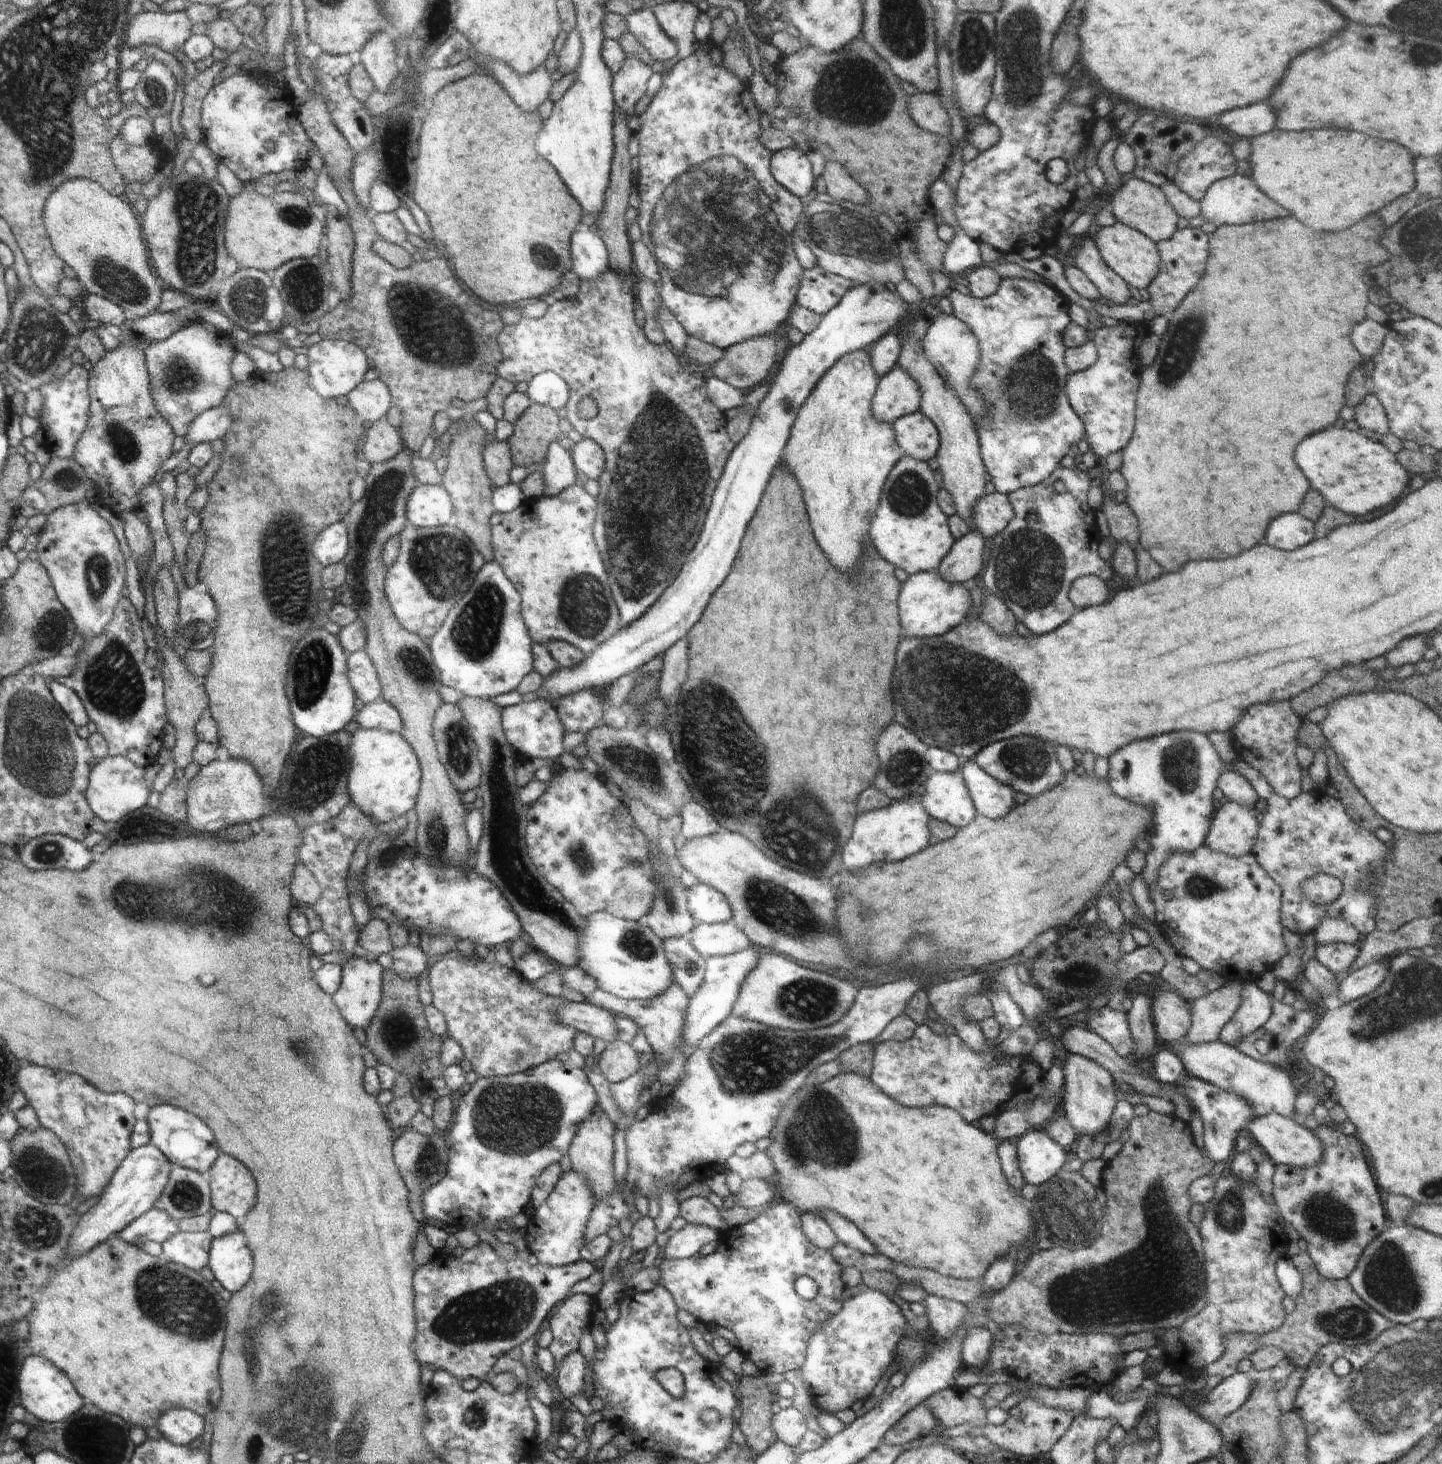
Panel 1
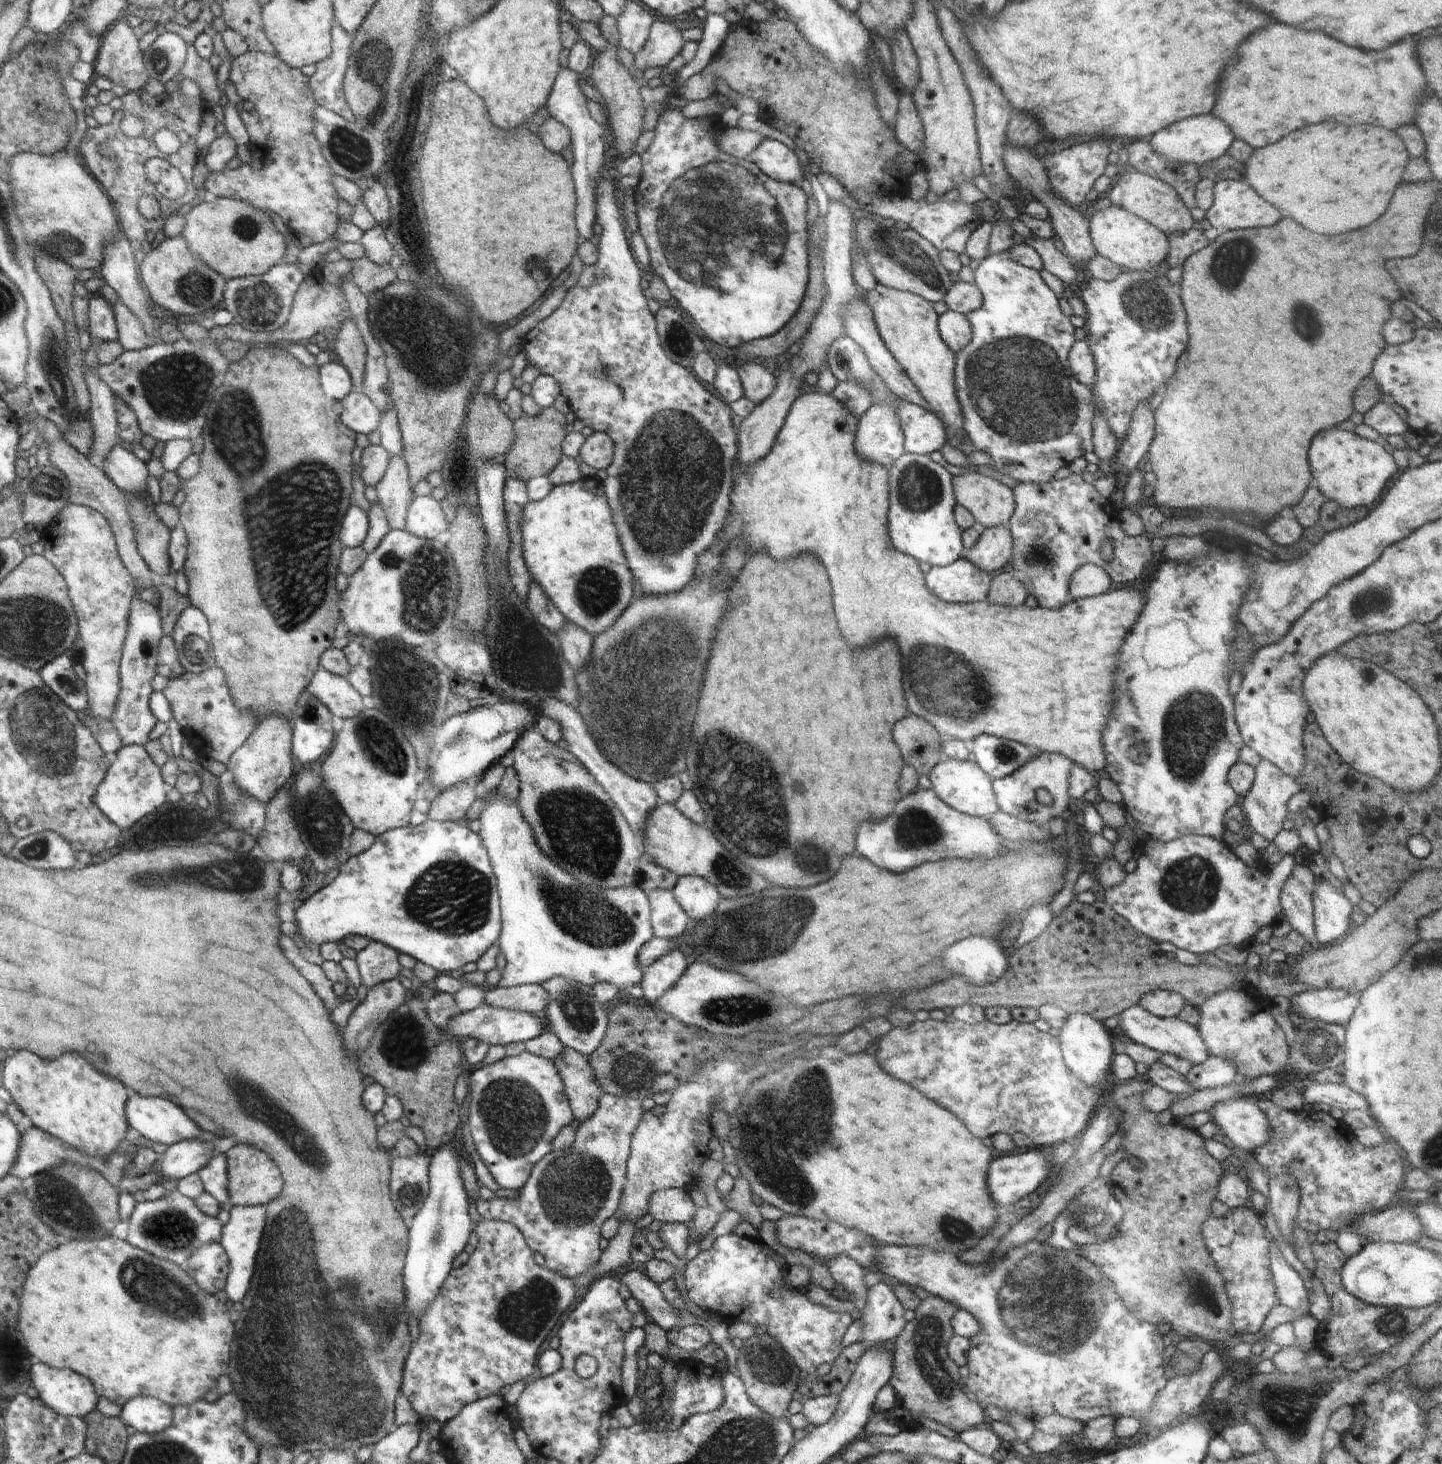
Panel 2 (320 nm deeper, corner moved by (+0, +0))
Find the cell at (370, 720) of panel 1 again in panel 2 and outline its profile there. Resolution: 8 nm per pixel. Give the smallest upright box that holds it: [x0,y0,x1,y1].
[305,667,364,719]

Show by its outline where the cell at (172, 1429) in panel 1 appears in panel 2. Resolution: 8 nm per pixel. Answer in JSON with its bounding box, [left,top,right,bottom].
[120,1396,172,1433]

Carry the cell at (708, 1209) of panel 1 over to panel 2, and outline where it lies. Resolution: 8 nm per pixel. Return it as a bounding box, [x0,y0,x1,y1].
[648,1188,695,1236]

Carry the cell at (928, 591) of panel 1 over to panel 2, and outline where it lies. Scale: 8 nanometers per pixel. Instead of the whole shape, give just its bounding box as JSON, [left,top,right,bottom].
[925,557,991,603]

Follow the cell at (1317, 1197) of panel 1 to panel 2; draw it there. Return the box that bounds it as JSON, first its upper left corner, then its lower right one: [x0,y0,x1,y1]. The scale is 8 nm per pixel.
[1253,1099,1408,1233]

